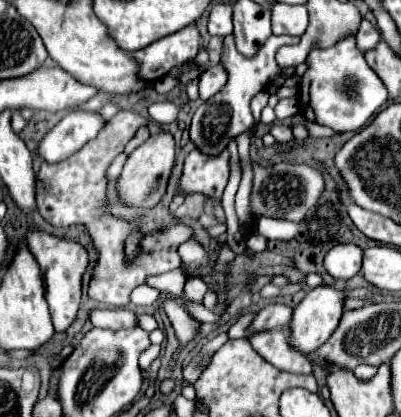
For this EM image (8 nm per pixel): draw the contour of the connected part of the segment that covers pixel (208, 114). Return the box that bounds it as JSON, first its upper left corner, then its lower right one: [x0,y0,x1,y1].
[190,35,300,155]

